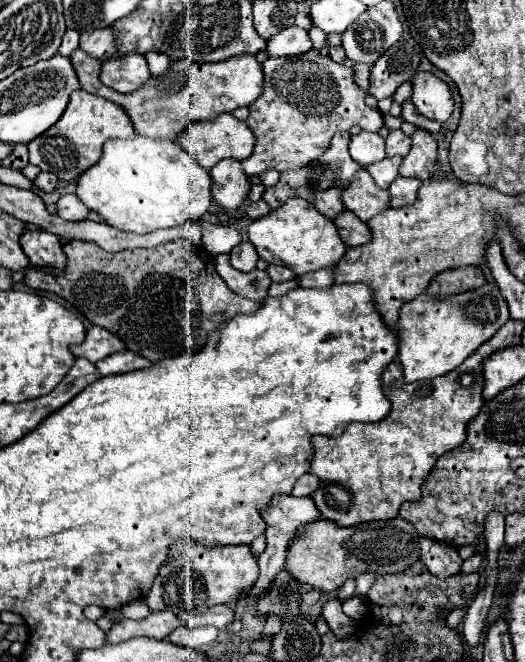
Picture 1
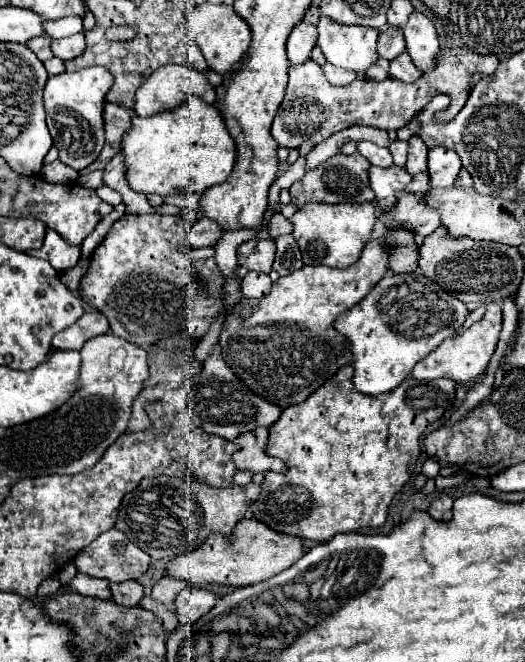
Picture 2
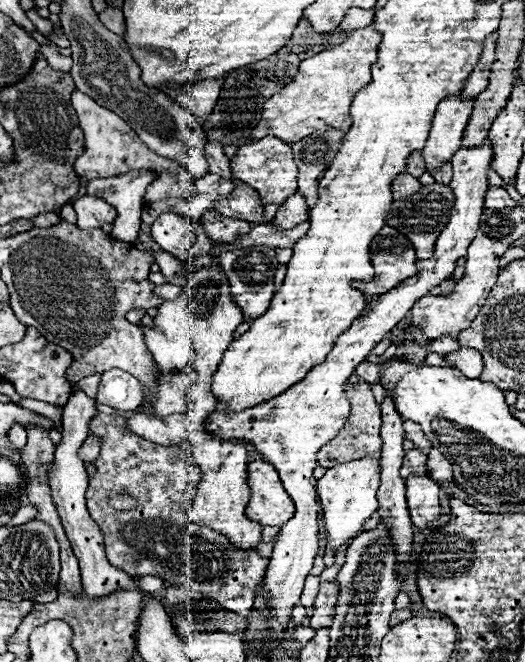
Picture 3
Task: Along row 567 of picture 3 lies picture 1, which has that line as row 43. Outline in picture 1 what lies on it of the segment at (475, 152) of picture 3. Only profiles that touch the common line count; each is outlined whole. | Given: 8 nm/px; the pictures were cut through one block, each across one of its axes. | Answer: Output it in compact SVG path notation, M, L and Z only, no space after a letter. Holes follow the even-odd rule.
M290 26L268 40L268 56L296 56L312 50L312 40L308 30L300 26Z

